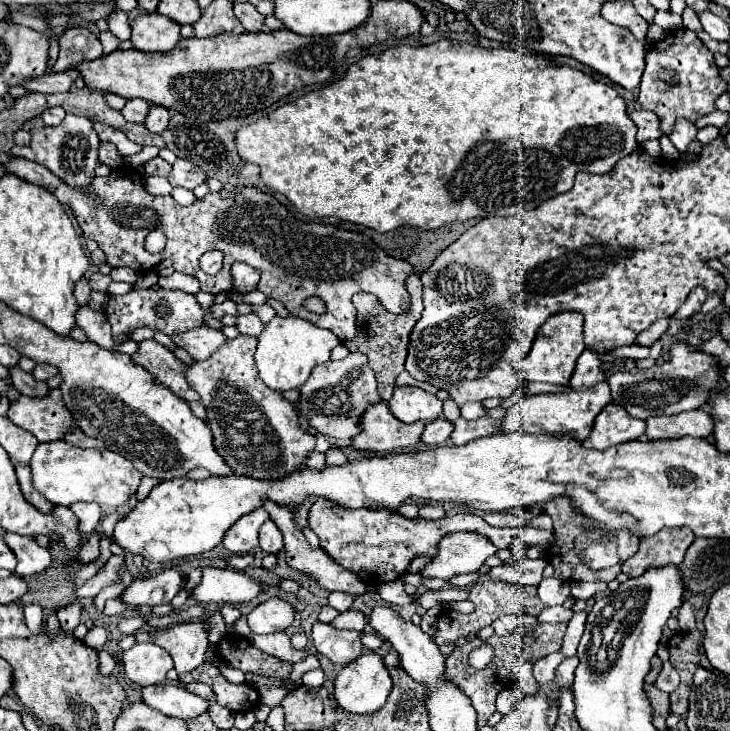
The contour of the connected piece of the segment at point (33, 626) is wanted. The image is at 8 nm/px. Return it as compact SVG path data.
M27 605L24 607L24 616L29 630L33 634L40 634L43 623L42 608L39 605Z

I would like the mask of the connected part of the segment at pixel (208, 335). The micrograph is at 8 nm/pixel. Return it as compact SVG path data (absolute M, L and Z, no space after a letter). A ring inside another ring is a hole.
M207 325L191 329L187 333L181 335L173 335L171 337L179 347L183 347L191 357L195 357L197 361L205 361L207 357L211 357L225 341L227 337L221 331L215 331Z

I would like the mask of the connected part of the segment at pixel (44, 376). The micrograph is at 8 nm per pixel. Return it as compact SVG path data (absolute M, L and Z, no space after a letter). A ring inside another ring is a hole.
M37 365L37 367L31 371L31 375L33 375L37 381L47 381L47 379L51 379L51 377L57 375L57 369L51 367L51 365Z

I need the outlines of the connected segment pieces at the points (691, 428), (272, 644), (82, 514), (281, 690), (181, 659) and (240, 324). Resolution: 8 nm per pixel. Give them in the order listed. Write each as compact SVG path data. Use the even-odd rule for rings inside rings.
M695 409L691 413L679 413L673 417L651 417L647 419L647 437L649 439L679 439L685 435L691 437L709 437L713 433L713 417L705 409Z
M277 631L273 635L257 635L252 633L249 635L249 641L257 649L261 649L261 651L265 651L269 655L275 655L279 659L285 659L289 663L297 663L297 661L303 659L303 653L299 653L297 649L291 647L291 641L289 641L287 633L283 633L283 631Z
M73 503L71 507L69 507L73 513L75 513L75 517L77 517L77 521L79 521L79 531L81 533L89 533L89 531L95 531L95 525L101 521L101 507L97 505L97 503Z
M261 687L259 689L259 697L261 697L263 705L277 707L277 705L281 705L281 701L283 701L287 691L289 691L287 687Z
M193 621L191 625L179 623L169 629L151 631L151 641L169 651L177 673L187 673L205 661L209 629L207 621Z
M249 313L249 315L239 315L237 317L237 329L245 335L253 335L253 337L259 337L259 333L263 333L265 329L265 323L255 315L255 313Z

